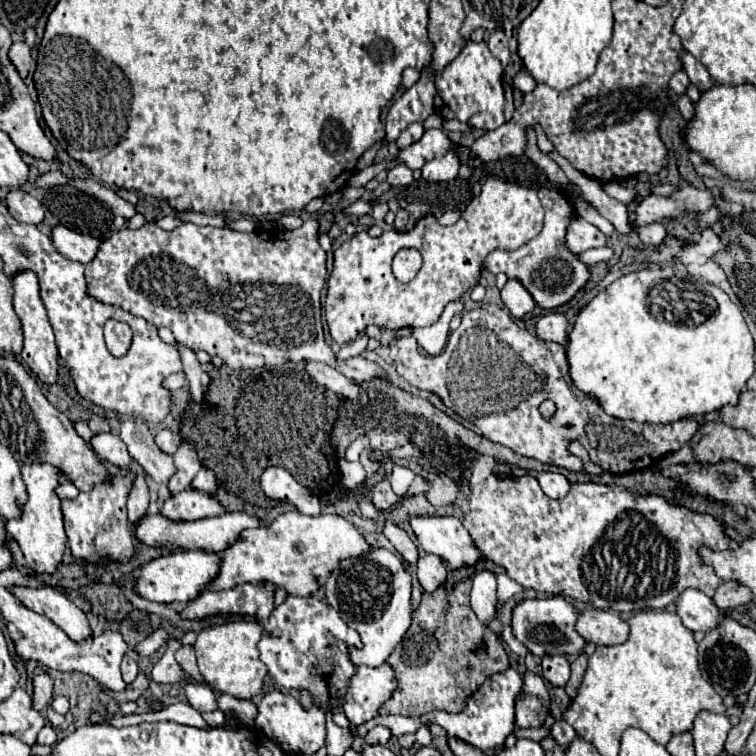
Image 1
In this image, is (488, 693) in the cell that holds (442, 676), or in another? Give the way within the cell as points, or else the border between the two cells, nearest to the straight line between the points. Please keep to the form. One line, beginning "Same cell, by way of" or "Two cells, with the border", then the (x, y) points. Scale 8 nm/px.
Two cells, with the border (379, 715), (416, 716), (435, 710), (453, 714), (461, 713), (467, 707), (469, 698), (477, 692), (481, 684), (489, 676), (505, 671), (510, 667)

